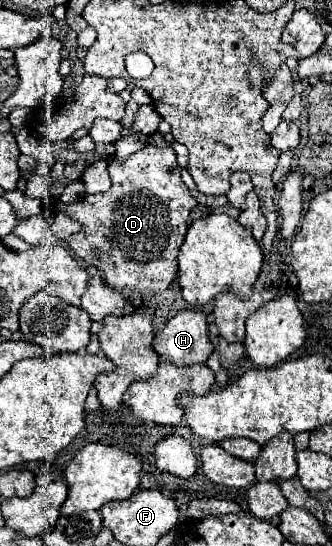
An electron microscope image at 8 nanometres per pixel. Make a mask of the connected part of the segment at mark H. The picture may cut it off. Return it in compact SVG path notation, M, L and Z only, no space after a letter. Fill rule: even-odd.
M179 311L155 333L153 349L175 365L205 363L213 353L207 315L199 311Z

